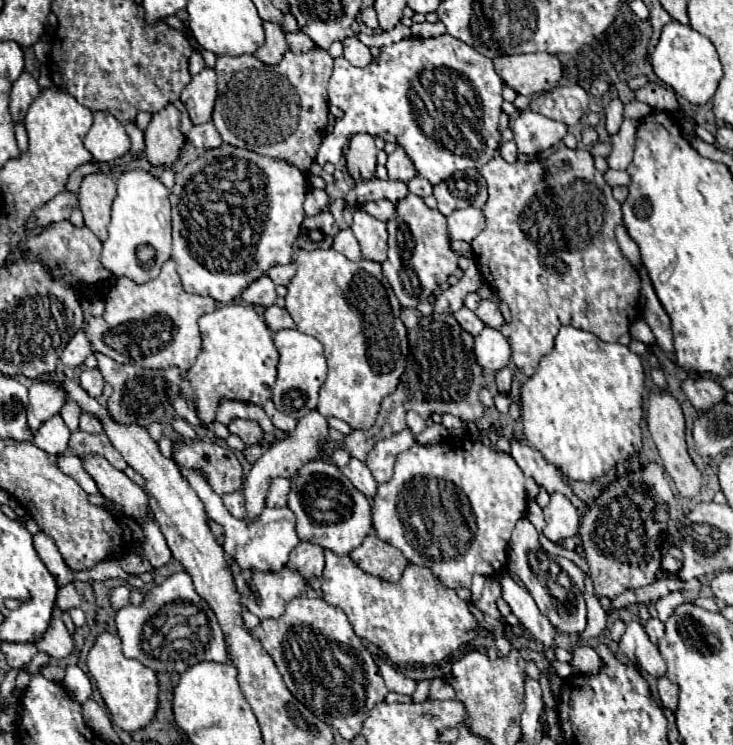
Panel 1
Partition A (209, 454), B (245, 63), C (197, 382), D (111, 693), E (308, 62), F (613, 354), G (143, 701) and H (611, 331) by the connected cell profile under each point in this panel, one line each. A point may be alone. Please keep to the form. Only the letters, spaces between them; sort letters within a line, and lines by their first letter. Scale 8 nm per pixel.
A
B E
C
D G
F
H

